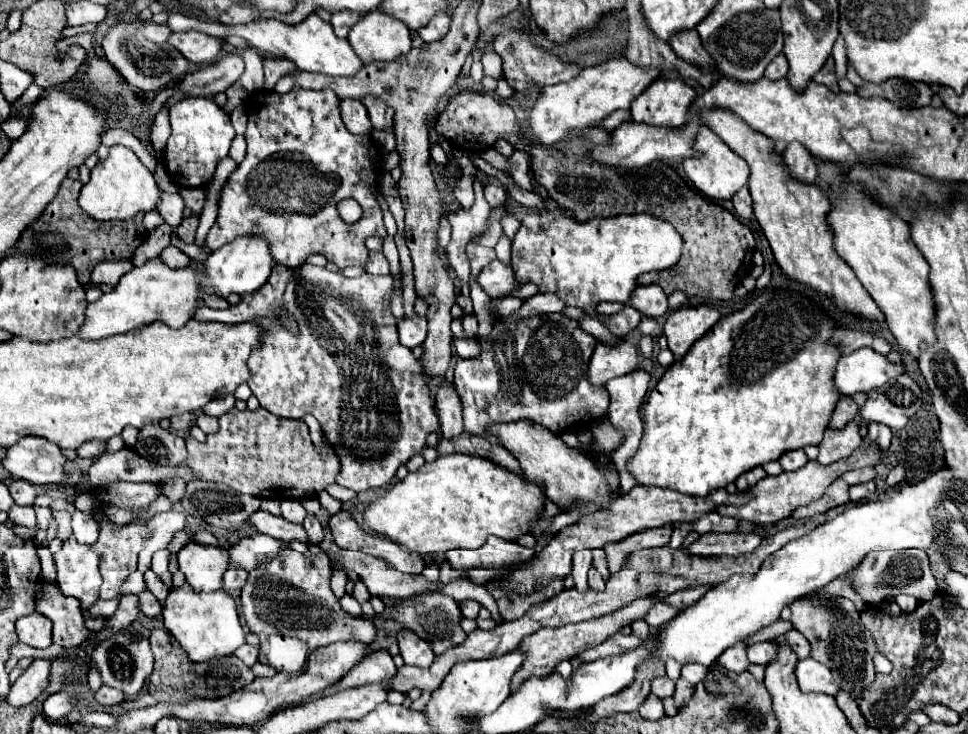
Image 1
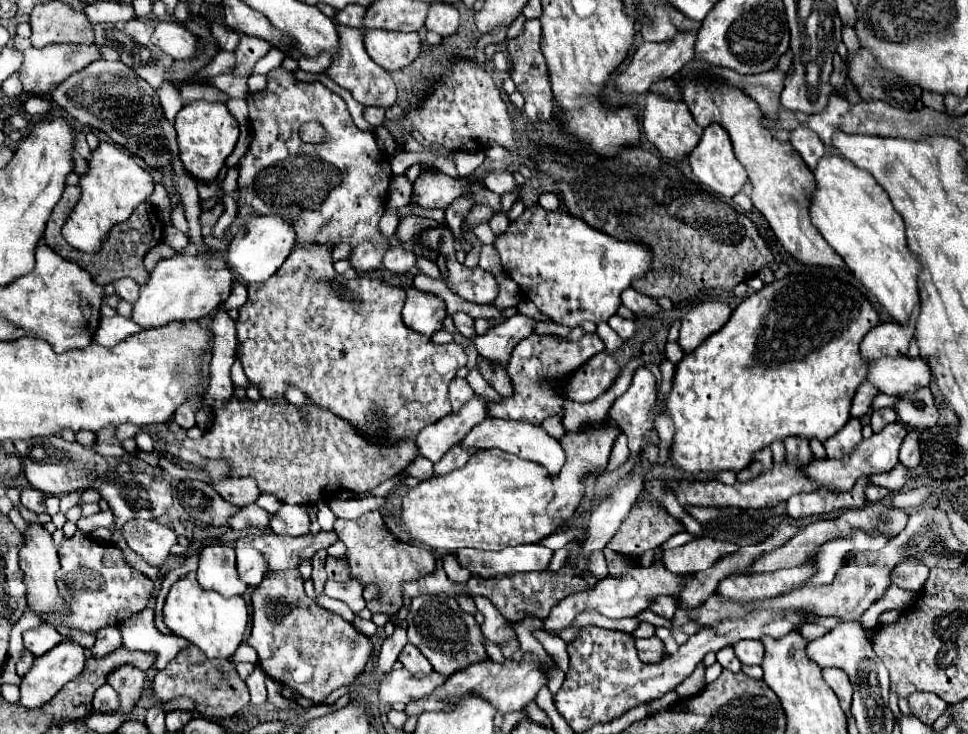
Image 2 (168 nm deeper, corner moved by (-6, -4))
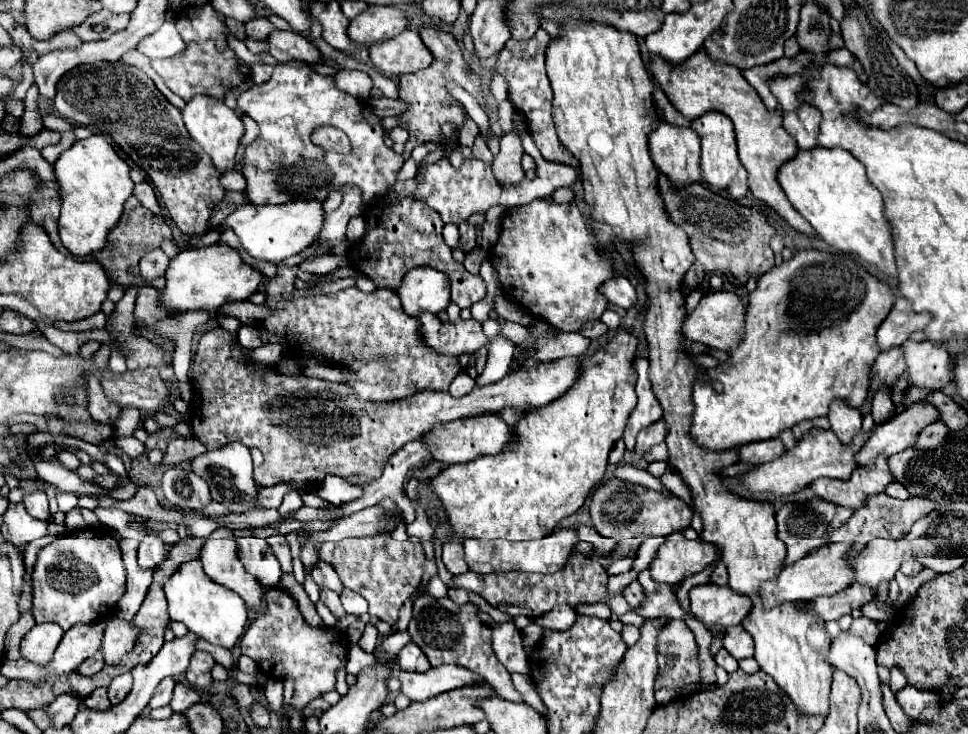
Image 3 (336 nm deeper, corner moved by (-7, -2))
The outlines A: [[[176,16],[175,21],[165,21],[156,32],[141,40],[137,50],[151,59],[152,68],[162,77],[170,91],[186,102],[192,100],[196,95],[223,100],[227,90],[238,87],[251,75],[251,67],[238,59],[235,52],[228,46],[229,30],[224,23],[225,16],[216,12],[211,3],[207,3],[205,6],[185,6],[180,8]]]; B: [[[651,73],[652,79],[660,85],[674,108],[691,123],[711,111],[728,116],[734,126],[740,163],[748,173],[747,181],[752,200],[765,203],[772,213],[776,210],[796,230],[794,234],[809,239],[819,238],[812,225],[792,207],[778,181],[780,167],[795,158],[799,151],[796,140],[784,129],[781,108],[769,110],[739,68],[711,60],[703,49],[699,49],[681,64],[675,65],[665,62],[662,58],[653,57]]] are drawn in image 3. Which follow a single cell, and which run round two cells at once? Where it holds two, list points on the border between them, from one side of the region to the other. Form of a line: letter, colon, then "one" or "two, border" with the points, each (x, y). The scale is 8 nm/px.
A: two, border (175, 21), (176, 31), (184, 42), (184, 49), (170, 58), (156, 58), (151, 61)
B: one

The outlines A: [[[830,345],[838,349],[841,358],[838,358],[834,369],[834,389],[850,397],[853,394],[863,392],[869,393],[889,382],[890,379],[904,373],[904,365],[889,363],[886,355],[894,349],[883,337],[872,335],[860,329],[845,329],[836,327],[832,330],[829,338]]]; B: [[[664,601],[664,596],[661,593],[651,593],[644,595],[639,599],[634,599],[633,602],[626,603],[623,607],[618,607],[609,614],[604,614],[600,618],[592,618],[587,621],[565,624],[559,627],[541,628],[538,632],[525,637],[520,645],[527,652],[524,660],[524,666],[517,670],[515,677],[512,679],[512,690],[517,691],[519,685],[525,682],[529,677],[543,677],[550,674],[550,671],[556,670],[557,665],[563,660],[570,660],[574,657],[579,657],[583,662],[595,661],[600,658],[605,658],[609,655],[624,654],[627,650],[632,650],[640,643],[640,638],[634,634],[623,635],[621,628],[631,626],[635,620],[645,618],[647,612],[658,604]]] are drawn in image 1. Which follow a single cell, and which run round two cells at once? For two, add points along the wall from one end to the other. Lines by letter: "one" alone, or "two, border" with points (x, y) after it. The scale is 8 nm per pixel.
A: two, border (842, 355), (864, 346), (871, 347), (885, 355)
B: two, border (619, 633), (607, 637), (593, 647), (582, 650), (578, 656)

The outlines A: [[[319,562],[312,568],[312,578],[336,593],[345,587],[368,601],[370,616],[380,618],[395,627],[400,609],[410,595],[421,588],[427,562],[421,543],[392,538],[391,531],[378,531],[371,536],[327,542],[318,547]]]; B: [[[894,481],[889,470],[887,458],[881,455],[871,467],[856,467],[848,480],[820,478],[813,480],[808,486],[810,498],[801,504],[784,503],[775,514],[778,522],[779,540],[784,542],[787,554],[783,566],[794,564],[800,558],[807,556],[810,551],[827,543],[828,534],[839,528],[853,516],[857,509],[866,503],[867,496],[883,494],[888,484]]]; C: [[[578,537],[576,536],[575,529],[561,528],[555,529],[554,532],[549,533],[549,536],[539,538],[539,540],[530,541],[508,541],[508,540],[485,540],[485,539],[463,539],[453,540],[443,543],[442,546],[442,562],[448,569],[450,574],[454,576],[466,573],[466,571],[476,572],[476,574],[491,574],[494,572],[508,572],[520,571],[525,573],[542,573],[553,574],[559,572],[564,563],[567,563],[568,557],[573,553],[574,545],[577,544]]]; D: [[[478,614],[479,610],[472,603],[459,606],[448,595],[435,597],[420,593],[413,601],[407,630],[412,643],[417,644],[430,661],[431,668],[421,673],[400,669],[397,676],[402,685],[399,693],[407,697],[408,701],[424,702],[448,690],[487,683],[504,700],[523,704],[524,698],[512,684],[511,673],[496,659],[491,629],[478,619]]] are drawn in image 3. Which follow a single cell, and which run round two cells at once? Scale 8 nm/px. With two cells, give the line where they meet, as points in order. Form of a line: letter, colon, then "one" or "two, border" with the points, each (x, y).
A: two, border (319, 560), (323, 559), (332, 566), (343, 586)
B: two, border (812, 499), (824, 499), (855, 510)
C: two, border (462, 540), (464, 559), (469, 570)
D: two, border (431, 667), (444, 663), (460, 665), (477, 673), (485, 682)

